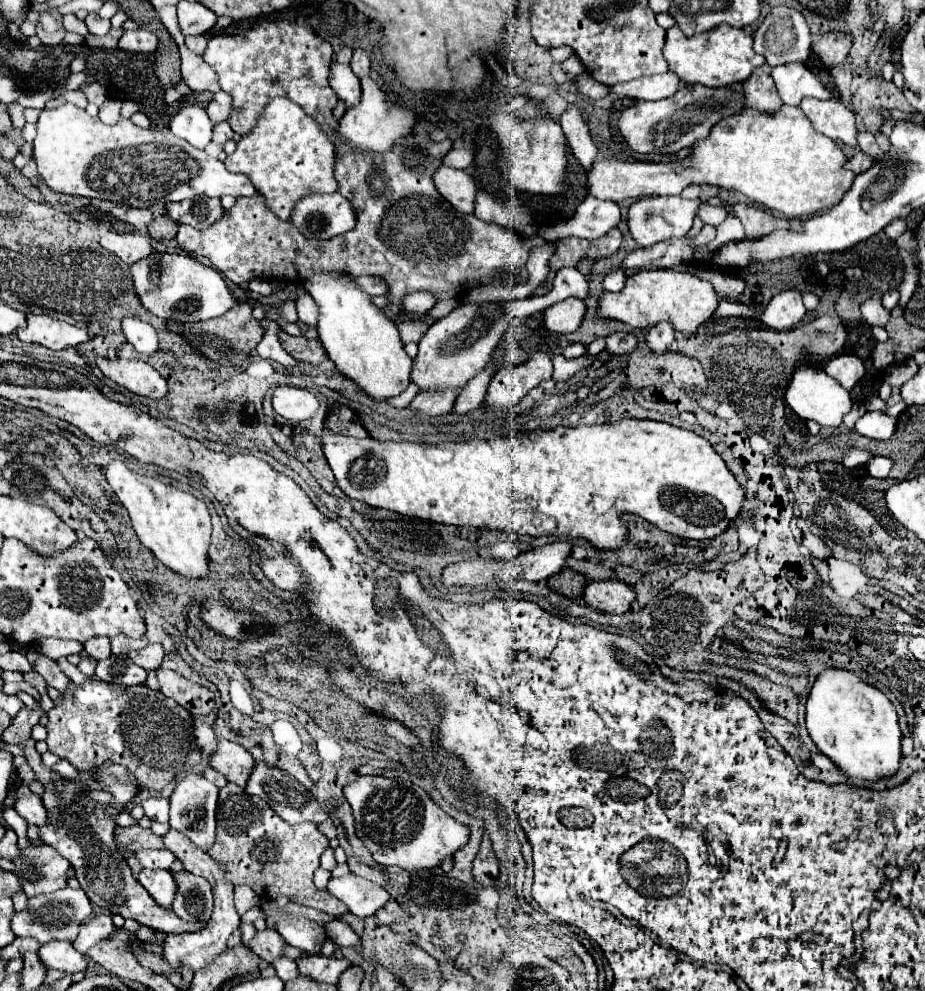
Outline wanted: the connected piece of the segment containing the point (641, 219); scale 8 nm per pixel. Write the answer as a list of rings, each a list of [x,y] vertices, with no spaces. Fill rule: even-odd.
[[[652,196],[636,200],[628,210],[628,230],[638,246],[652,246],[662,240],[682,238],[692,228],[692,220],[696,216],[696,206],[700,200],[684,200],[680,196]]]

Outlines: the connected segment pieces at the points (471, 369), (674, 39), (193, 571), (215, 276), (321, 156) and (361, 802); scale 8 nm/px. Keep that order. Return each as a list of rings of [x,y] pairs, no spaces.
[[[504,302],[460,304],[448,316],[436,320],[418,342],[418,356],[412,362],[410,380],[426,392],[462,390],[490,360],[498,340],[508,330],[510,320],[504,314]]]
[[[720,24],[720,28],[714,28],[712,32],[696,34],[692,38],[686,38],[676,26],[670,28],[666,32],[664,58],[668,62],[670,72],[676,72],[676,76],[682,82],[702,84],[710,88],[744,82],[752,74],[754,68],[764,64],[764,58],[752,50],[752,36],[728,24]]]
[[[114,460],[104,468],[106,480],[116,492],[120,504],[128,510],[132,528],[138,540],[170,570],[186,578],[208,578],[208,544],[210,544],[210,514],[202,500],[174,486],[166,486],[156,478],[136,474]]]
[[[152,252],[148,258],[134,264],[130,268],[130,274],[140,304],[150,314],[164,320],[198,322],[222,316],[236,306],[236,298],[222,280],[222,276],[214,268],[200,264],[188,254]]]
[[[276,98],[264,108],[254,132],[238,142],[236,152],[230,154],[224,164],[230,172],[250,176],[256,190],[266,198],[268,208],[280,220],[290,220],[296,202],[308,194],[336,192],[334,144],[310,116],[288,98]]]
[[[360,776],[356,782],[344,786],[344,796],[352,806],[356,836],[382,866],[398,866],[408,872],[434,868],[446,858],[452,858],[454,852],[468,842],[468,826],[440,810],[440,806],[410,780]]]

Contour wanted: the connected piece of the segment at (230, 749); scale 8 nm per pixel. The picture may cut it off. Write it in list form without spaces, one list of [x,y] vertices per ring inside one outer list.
[[[220,740],[218,750],[210,758],[210,766],[222,776],[226,776],[228,782],[234,782],[240,788],[246,788],[246,782],[256,762],[252,754],[244,750],[240,744],[234,744],[230,740]]]

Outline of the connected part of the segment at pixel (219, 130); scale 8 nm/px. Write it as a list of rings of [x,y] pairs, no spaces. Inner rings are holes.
[[[222,122],[222,124],[216,124],[216,126],[214,126],[212,142],[224,146],[228,140],[232,140],[232,136],[234,136],[234,130],[230,128],[230,124],[228,124],[228,122]]]

